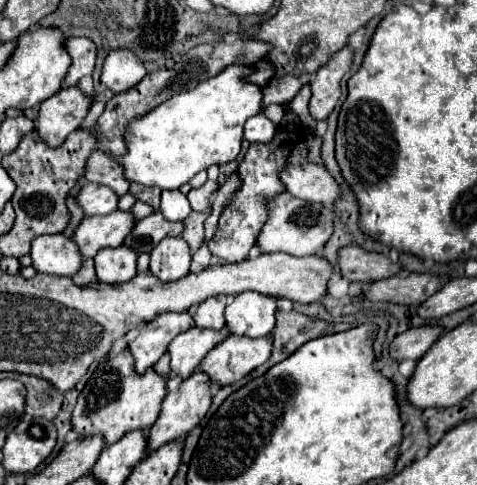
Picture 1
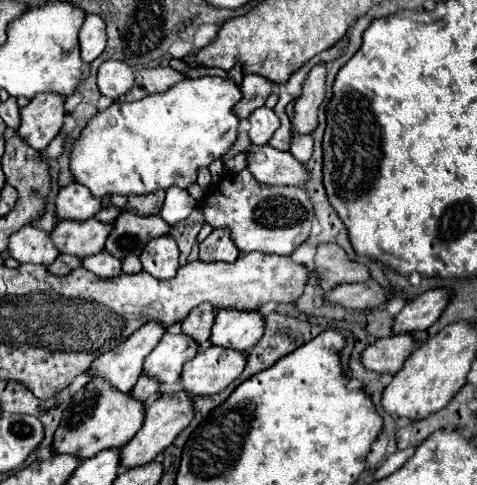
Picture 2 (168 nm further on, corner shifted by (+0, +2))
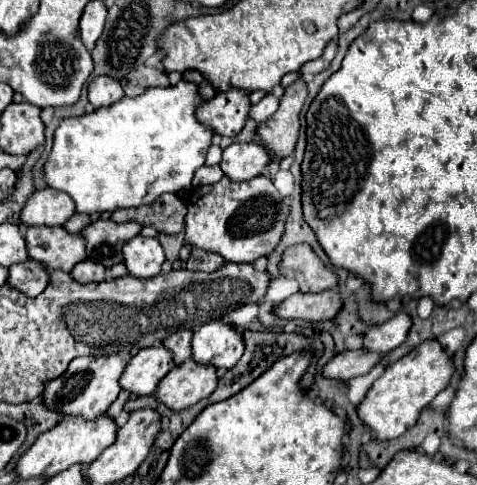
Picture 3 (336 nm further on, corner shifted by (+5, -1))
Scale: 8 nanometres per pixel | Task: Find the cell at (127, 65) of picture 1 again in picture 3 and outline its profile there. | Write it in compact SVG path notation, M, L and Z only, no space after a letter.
M100 75L92 79L88 85L88 101L100 109L100 107L110 107L112 103L120 101L124 97L124 91L120 87L118 79L110 79L108 75Z

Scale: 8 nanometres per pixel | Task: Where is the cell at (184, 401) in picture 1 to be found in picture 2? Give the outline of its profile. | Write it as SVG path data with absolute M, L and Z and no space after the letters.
M181 390L169 396L161 396L159 400L155 400L145 414L145 422L141 426L141 430L133 436L133 440L129 444L125 444L121 448L121 466L125 468L135 468L135 466L143 466L151 460L155 460L193 420L195 410L193 410L193 398Z

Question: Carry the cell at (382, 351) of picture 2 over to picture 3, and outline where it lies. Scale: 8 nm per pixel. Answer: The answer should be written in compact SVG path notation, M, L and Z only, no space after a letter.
M366 349L344 351L334 355L334 359L330 359L322 367L322 375L334 381L348 381L358 375L366 375L374 365L378 365L378 361L380 361L380 355L374 355Z

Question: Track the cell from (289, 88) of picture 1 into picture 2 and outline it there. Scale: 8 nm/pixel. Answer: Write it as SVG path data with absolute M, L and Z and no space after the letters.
M247 74L241 82L241 88L243 88L243 100L239 102L239 108L235 112L239 112L239 118L245 120L251 112L255 112L259 106L265 104L265 100L273 94L275 84L263 76Z

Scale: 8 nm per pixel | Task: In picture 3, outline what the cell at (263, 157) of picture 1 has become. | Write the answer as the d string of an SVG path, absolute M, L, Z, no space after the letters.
M192 251L188 261L186 261L186 269L188 271L206 271L206 273L212 273L218 267L222 267L222 263L224 263L222 255L204 253L204 251Z

